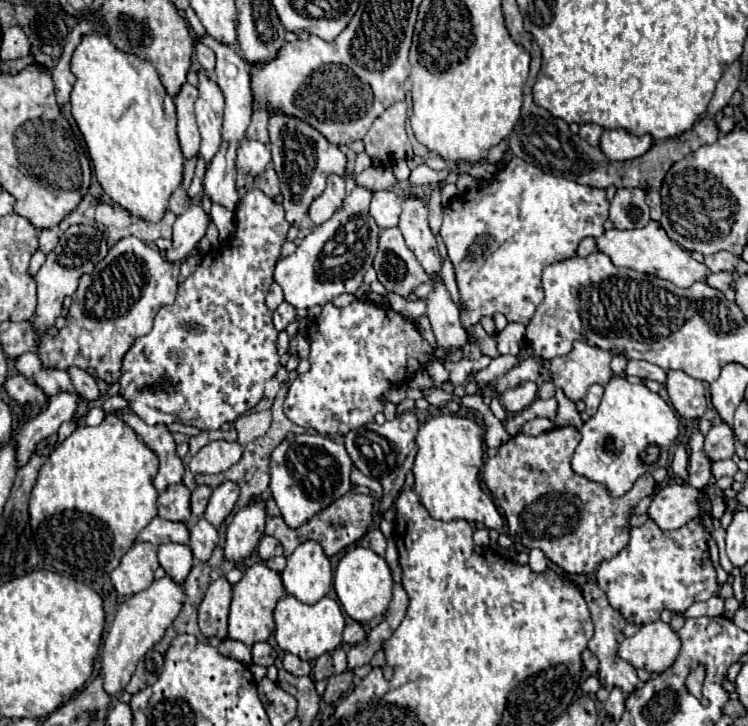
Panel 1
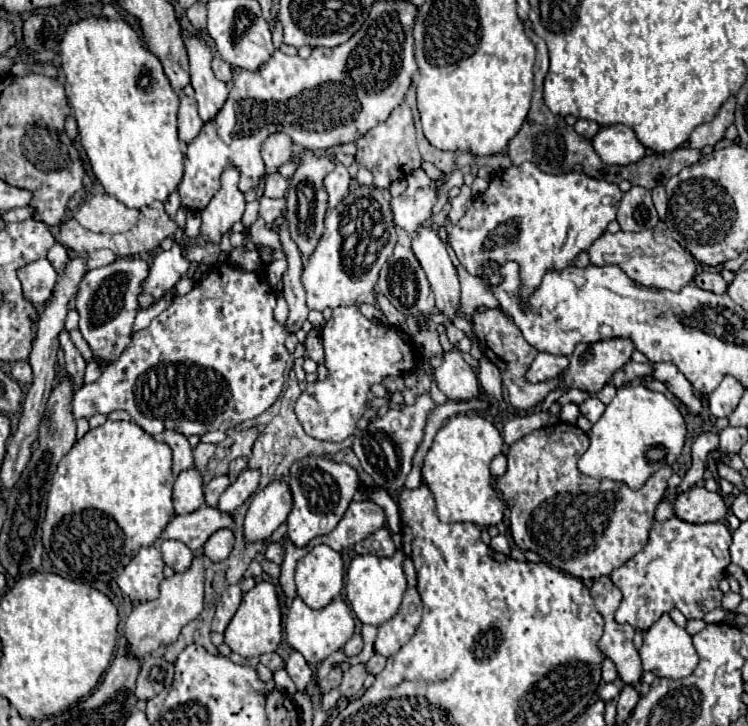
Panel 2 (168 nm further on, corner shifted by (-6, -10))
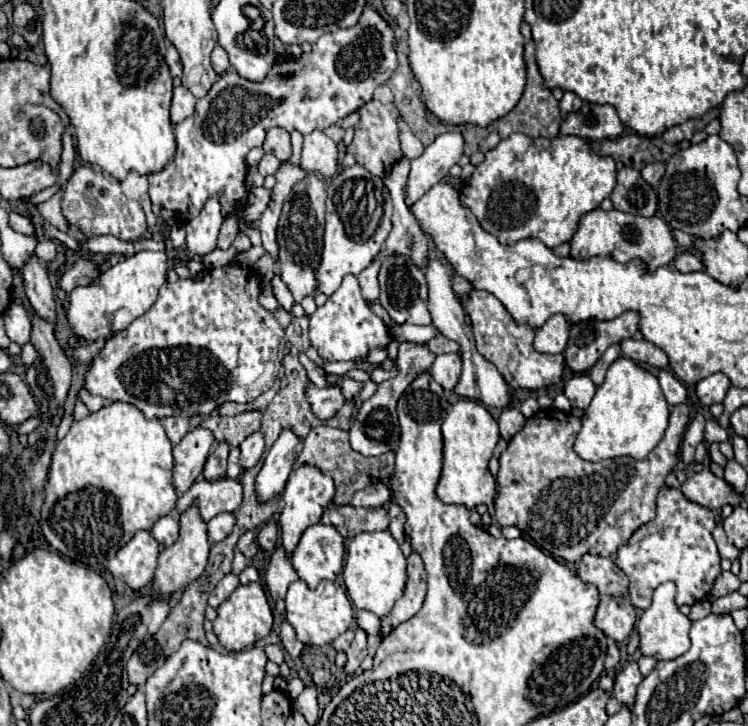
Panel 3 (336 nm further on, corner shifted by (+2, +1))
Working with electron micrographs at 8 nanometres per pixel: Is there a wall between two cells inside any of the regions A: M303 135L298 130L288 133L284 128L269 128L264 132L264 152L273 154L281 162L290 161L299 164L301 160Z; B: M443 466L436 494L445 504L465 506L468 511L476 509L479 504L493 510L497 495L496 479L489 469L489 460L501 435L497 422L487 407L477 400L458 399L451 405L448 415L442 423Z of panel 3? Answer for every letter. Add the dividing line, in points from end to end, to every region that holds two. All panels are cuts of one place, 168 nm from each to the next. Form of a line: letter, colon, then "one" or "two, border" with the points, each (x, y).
A: two, border (291, 133), (291, 156), (289, 160)
B: one

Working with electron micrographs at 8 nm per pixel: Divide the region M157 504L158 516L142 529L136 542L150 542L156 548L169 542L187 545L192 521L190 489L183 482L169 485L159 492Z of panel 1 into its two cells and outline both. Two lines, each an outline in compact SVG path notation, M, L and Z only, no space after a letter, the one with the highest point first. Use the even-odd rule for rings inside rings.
M185 483L169 485L159 492L158 516L169 521L192 521L191 492Z
M157 516L142 529L136 542L150 542L158 548L163 543L181 543L187 545L190 540L190 522L169 521Z

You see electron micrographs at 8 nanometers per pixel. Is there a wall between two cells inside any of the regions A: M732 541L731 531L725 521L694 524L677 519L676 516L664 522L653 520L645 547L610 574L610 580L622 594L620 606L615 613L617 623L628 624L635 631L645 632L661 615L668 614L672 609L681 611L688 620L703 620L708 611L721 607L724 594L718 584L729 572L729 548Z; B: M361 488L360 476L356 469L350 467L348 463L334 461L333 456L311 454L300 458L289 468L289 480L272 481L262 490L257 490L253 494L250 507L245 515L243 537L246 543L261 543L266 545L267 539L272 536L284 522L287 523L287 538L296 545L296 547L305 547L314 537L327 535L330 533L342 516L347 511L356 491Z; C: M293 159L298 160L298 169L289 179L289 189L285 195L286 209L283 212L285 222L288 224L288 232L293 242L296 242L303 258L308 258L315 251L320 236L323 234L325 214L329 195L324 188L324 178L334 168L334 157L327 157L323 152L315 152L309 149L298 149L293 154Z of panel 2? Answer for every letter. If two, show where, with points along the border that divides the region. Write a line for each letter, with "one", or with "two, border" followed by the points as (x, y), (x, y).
A: one
B: two, border (287, 480), (291, 495), (291, 508), (286, 521)
C: one

